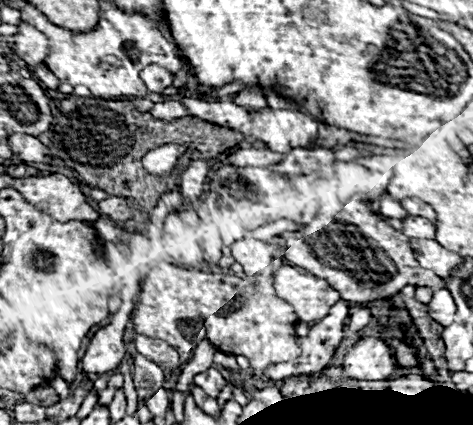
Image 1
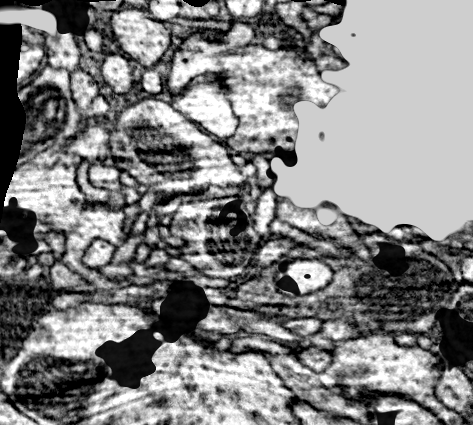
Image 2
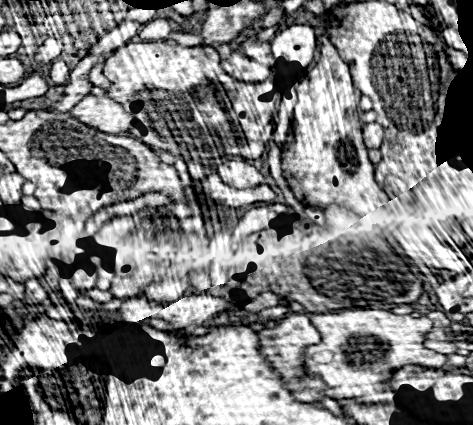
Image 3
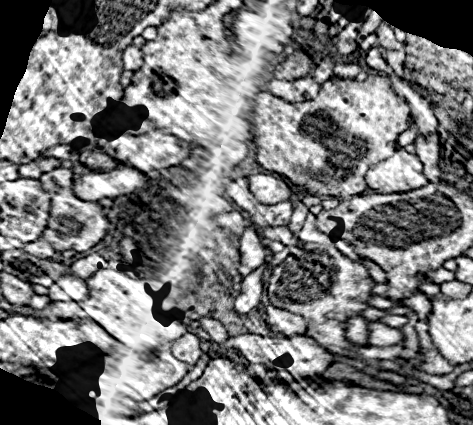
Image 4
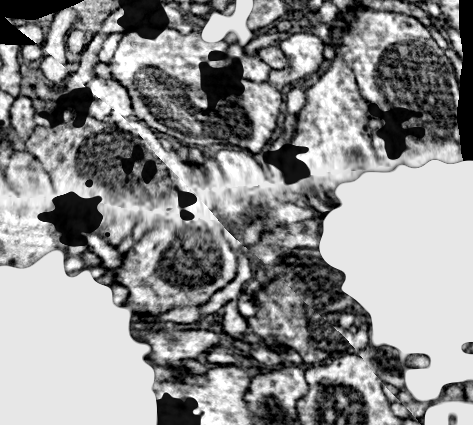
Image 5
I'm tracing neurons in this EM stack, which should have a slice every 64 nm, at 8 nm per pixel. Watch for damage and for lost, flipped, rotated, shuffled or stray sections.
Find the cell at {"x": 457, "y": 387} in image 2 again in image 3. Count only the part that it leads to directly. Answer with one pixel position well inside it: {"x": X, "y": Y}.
{"x": 444, "y": 348}

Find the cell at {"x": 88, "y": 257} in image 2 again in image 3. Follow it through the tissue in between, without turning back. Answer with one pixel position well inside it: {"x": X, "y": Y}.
{"x": 37, "y": 289}

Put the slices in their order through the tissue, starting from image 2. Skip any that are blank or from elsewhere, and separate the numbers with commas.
2, 1, 4, 3, 5

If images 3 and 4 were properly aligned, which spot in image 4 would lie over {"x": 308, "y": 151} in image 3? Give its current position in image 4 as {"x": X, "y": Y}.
{"x": 211, "y": 104}

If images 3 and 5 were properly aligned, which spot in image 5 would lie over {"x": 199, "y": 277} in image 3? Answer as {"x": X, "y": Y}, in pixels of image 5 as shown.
{"x": 226, "y": 302}

